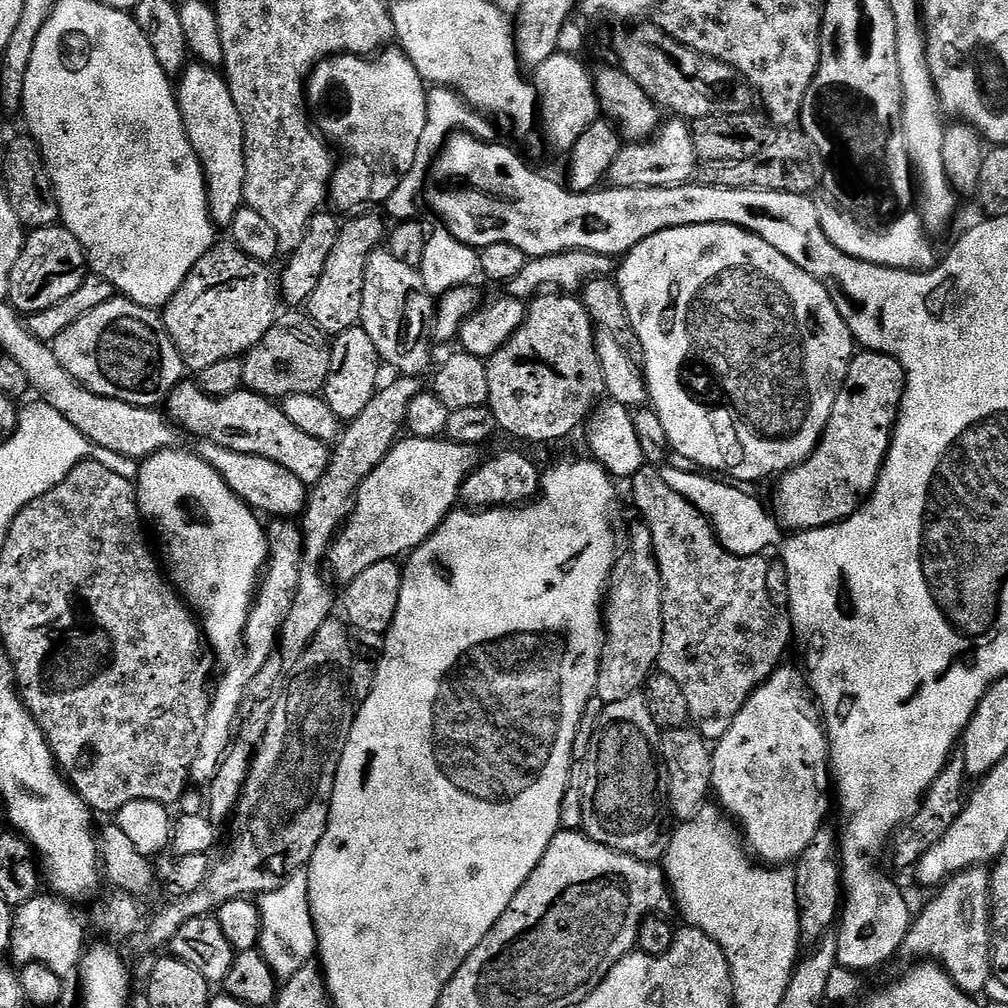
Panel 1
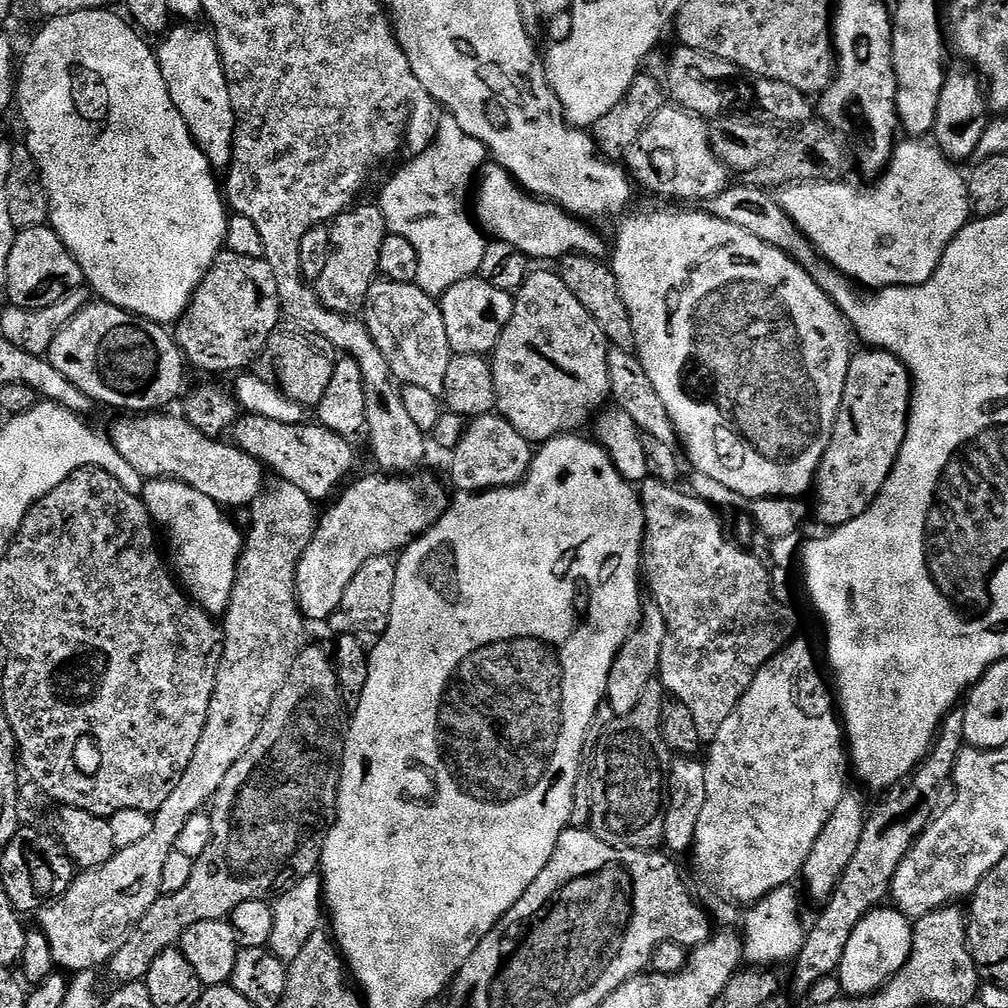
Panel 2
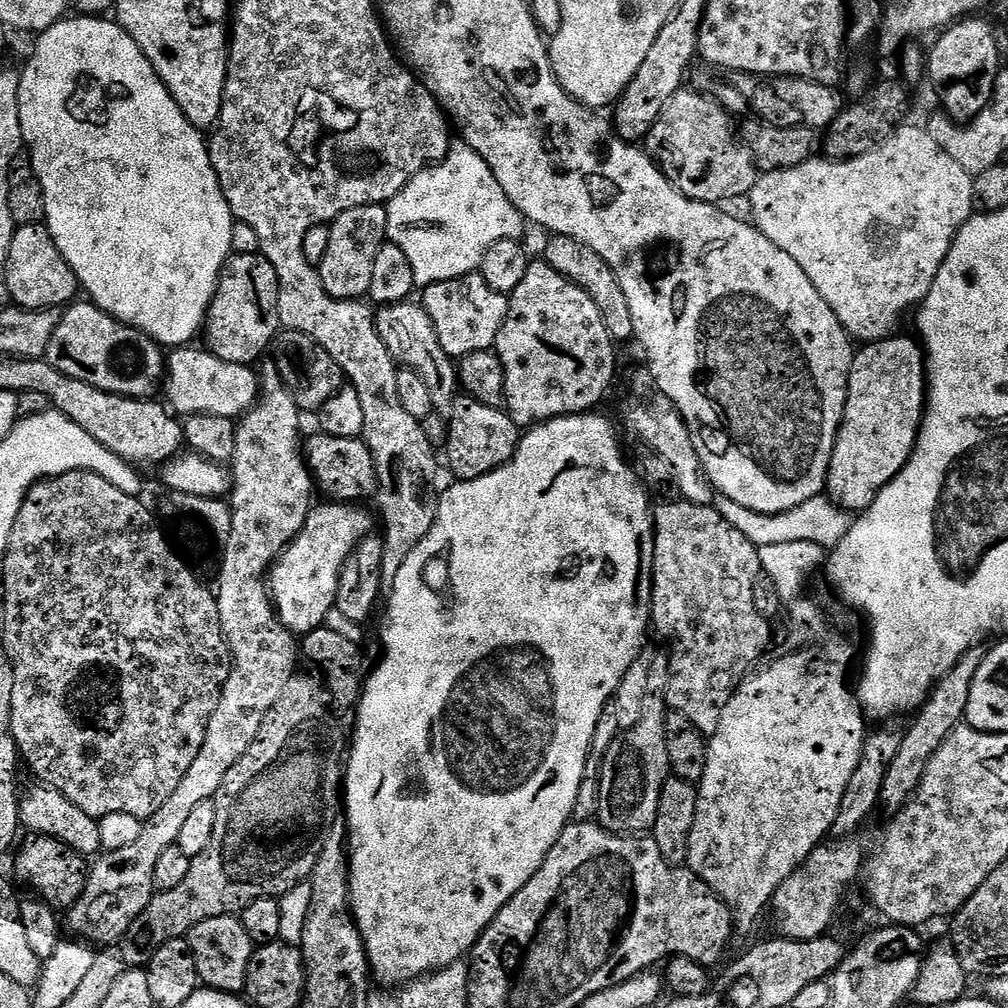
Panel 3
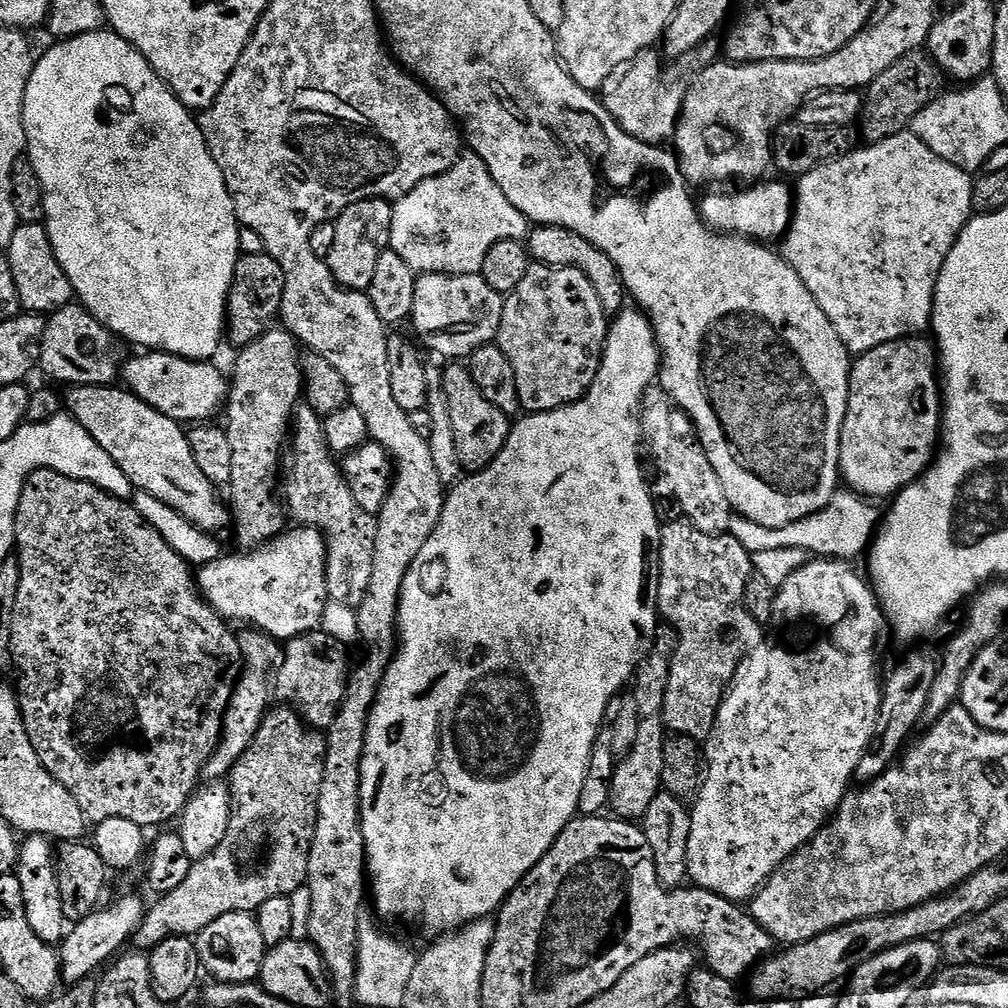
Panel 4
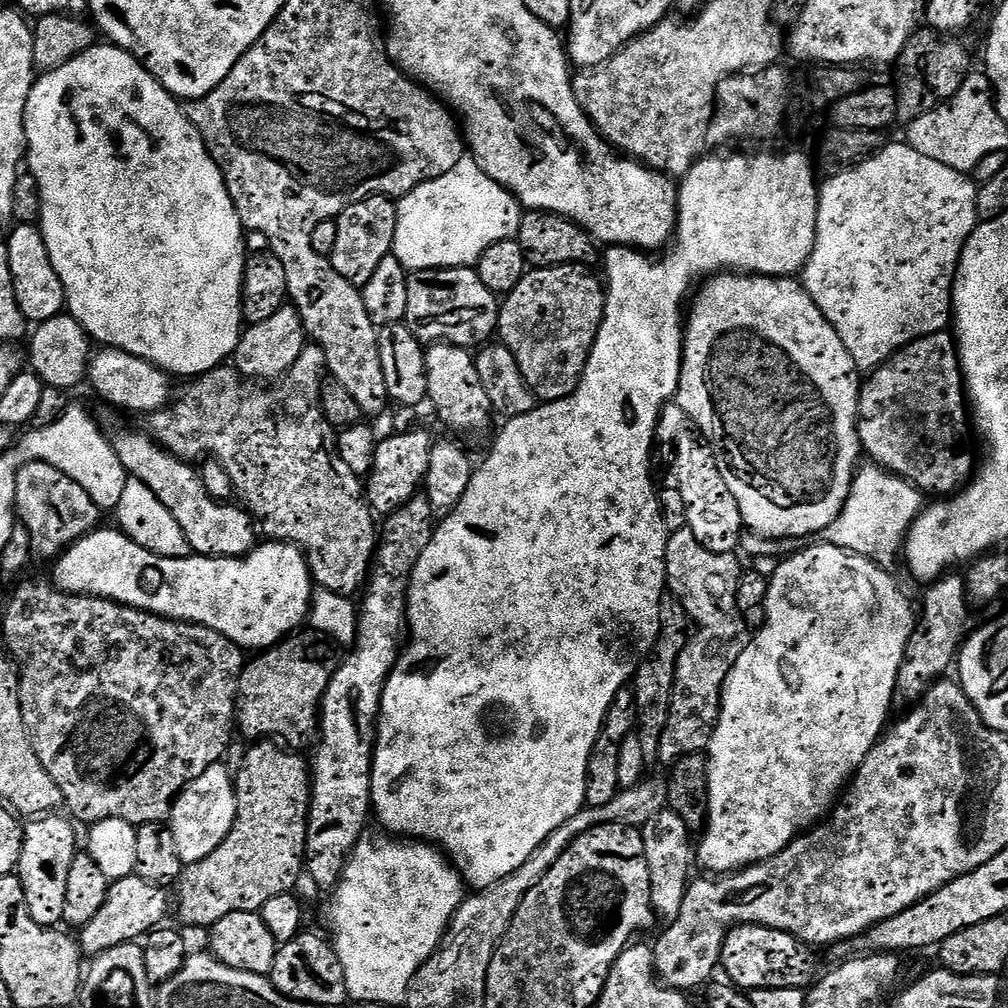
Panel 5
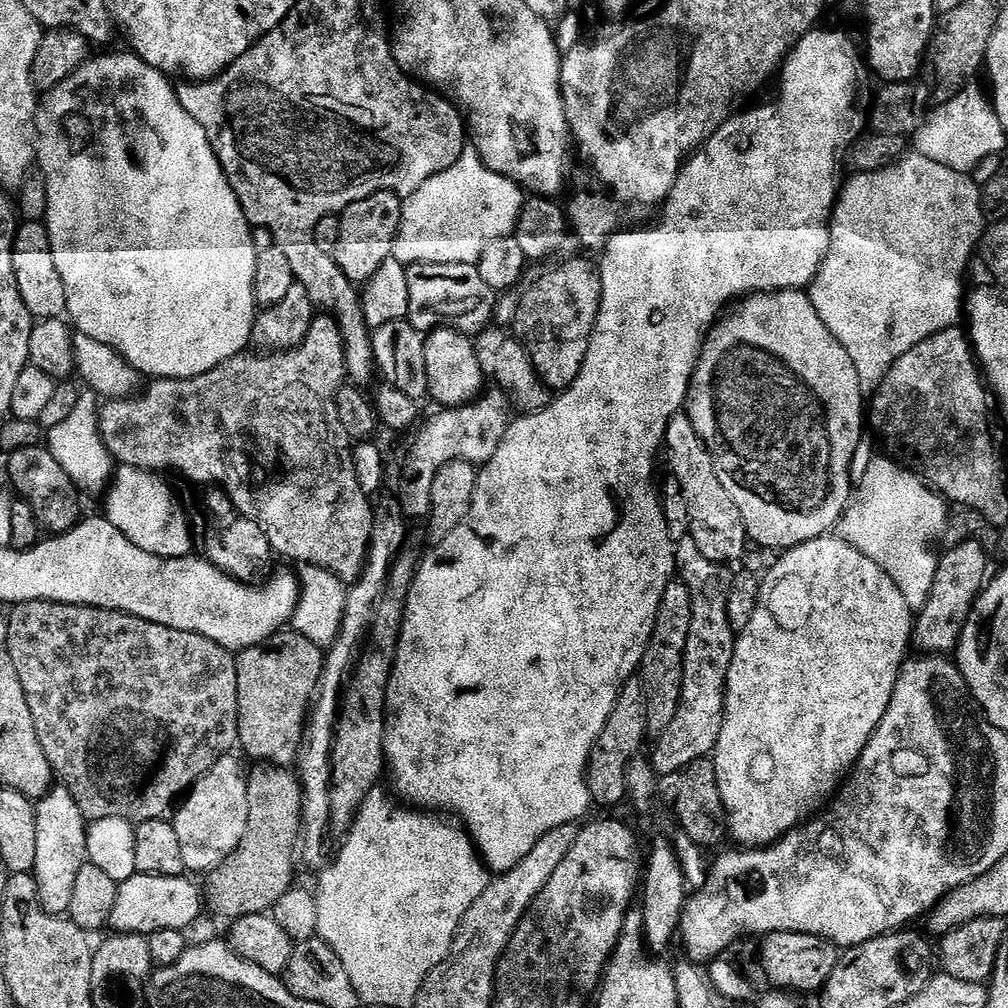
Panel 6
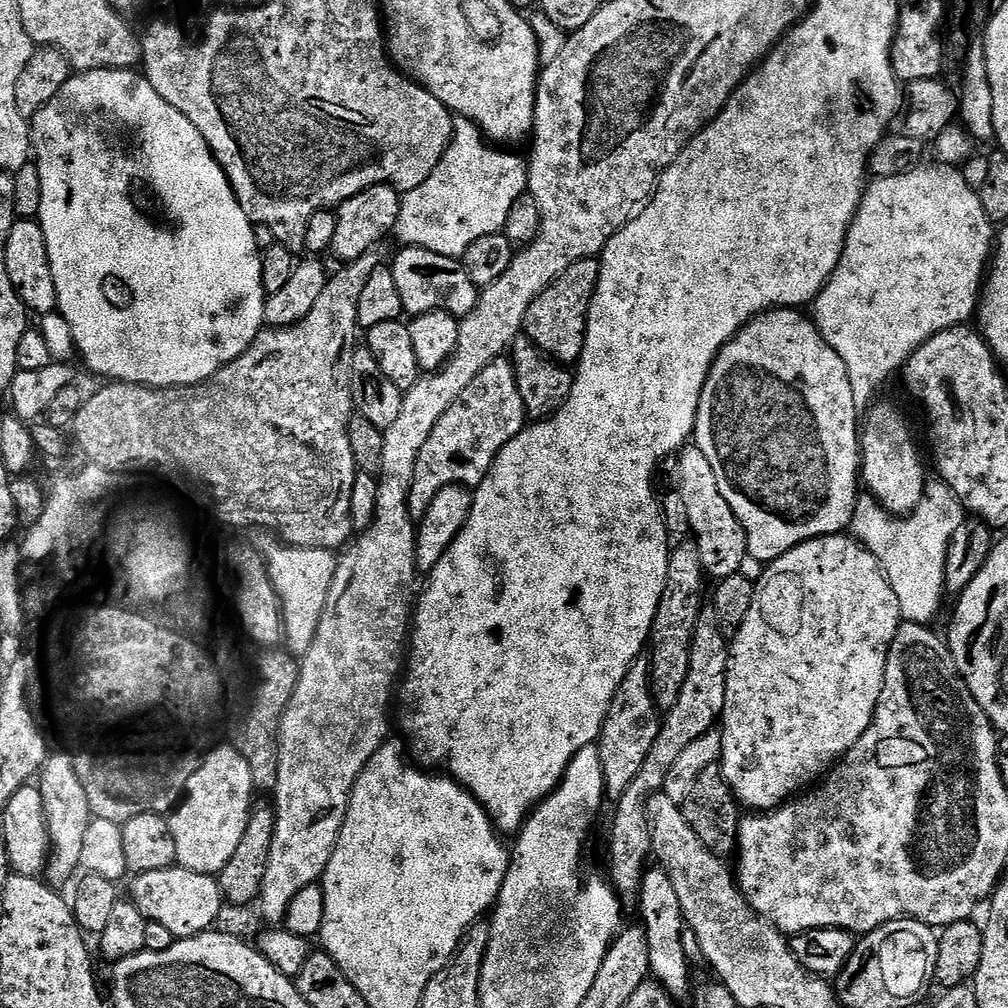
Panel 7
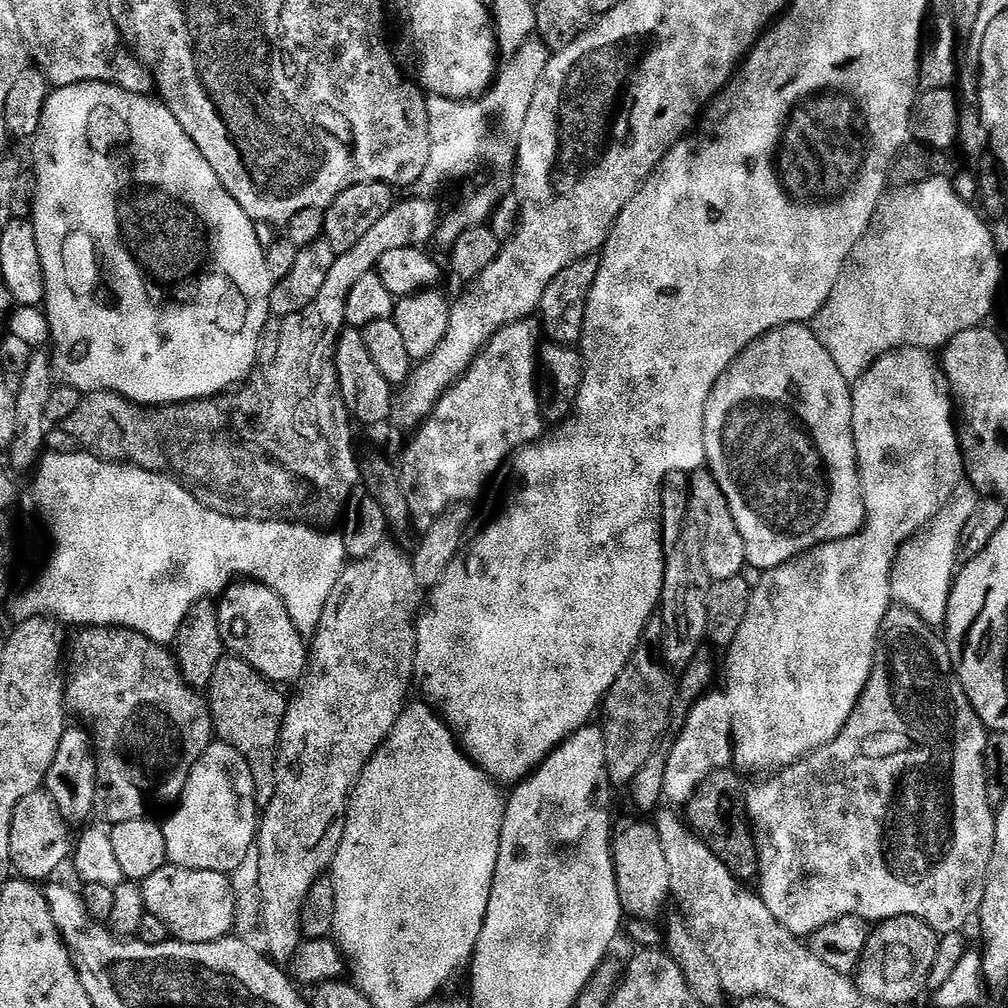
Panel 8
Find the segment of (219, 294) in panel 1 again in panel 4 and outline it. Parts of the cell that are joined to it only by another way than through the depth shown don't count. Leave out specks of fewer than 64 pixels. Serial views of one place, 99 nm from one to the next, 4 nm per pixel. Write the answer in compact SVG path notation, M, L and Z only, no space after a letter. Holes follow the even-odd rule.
M241 255L236 264L232 288L228 292L228 311L226 313L226 336L233 340L236 346L243 346L254 342L269 328L279 317L284 293L284 275L282 266L273 256Z

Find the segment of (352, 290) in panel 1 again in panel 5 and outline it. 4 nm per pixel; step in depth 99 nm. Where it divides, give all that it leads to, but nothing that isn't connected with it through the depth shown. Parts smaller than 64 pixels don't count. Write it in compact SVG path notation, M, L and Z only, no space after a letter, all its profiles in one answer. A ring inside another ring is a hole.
M367 196L364 200L346 206L346 210L342 210L342 214L335 219L338 239L334 242L330 259L334 270L338 270L338 274L342 274L342 278L346 278L346 282L355 288L363 289L364 284L370 282L374 270L378 270L382 258L392 255L396 205L397 201L387 196Z

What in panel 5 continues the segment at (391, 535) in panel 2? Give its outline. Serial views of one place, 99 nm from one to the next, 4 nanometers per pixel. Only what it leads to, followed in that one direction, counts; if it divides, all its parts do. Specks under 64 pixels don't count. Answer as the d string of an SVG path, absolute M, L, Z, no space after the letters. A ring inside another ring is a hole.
M97 527L95 532L87 532L81 540L76 540L68 548L60 553L58 559L51 565L52 577L51 583L59 588L62 592L69 592L72 596L101 596L103 600L113 600L115 604L125 604L131 608L137 608L139 612L149 612L155 616L164 616L168 620L179 620L181 624L201 624L204 628L214 630L218 634L222 634L230 642L234 642L242 650L248 648L256 648L252 650L263 650L272 648L275 644L280 643L286 636L291 636L297 631L296 628L300 623L305 623L306 617L309 615L314 599L314 581L312 572L308 568L308 557L295 544L287 542L264 542L252 549L247 556L241 558L226 558L225 556L198 556L189 554L186 556L159 556L150 550L146 550L142 546L138 546L129 538L125 532L117 530L115 527L104 528Z

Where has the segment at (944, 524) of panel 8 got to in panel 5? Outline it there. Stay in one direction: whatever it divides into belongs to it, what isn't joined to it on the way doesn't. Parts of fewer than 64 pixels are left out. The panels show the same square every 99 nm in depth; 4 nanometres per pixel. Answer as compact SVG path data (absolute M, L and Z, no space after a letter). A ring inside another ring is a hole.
M868 462L853 475L850 494L834 522L822 534L825 544L833 544L847 552L853 552L856 556L861 556L867 560L873 560L875 564L889 570L895 569L897 560L901 559L904 550L904 541L908 539L908 532L920 516L925 507L926 500L919 488L915 488L909 480L902 479L901 476L893 476L891 472L886 472L882 468L877 468L875 464Z

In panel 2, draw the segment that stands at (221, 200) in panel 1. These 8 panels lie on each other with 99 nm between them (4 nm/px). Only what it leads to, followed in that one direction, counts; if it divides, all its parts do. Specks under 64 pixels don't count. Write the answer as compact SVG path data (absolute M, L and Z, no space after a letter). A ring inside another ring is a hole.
M180 22L169 27L160 40L161 44L155 45L156 61L160 63L162 78L166 78L166 90L170 90L170 98L178 114L182 114L194 142L202 150L202 154L213 169L227 170L232 166L232 152L236 148L236 115L234 106L230 102L230 90L215 35L207 27L204 29L195 28L196 26L192 22Z

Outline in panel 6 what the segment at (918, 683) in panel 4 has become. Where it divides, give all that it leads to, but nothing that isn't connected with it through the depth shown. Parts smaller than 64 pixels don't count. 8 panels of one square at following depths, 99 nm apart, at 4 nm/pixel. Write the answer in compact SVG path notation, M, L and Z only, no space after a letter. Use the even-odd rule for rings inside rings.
M964 540L936 561L934 586L930 598L914 620L914 644L924 654L955 653L960 635L972 613L972 606L984 591L988 572L988 552L976 540Z

